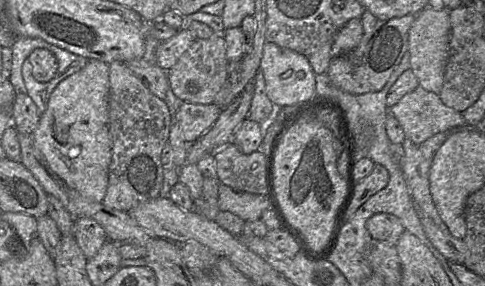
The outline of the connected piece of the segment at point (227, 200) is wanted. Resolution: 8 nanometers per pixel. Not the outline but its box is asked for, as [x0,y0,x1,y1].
[217,183,273,222]

